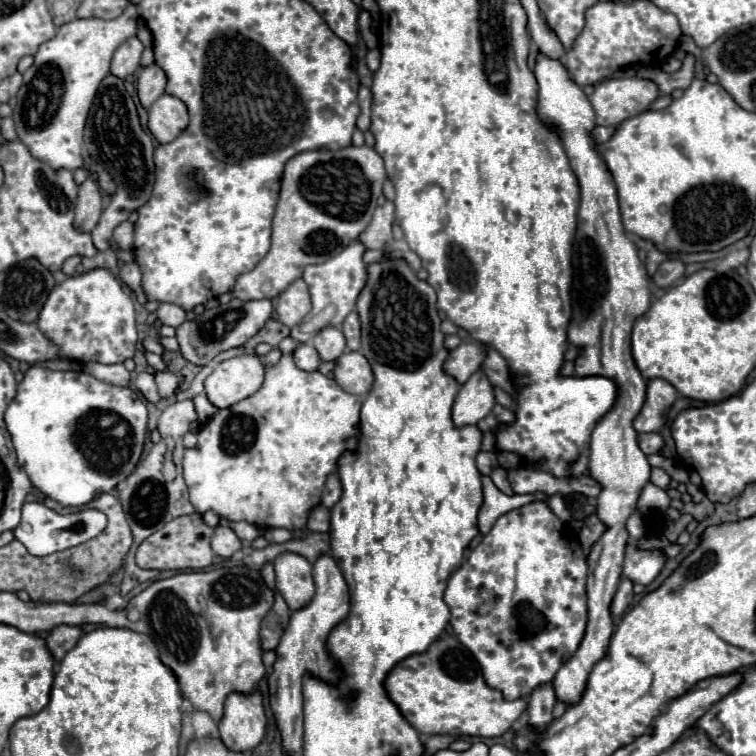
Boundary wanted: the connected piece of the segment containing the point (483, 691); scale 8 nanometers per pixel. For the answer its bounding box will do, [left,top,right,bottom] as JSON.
[385,633,527,737]

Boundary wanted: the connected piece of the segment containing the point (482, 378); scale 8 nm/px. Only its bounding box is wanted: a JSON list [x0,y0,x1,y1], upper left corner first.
[453,369,495,427]

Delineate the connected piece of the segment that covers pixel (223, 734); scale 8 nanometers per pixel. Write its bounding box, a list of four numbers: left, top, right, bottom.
[219,691,265,753]

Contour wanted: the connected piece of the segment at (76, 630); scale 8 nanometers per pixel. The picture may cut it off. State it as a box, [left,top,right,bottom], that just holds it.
[47,625,81,663]

